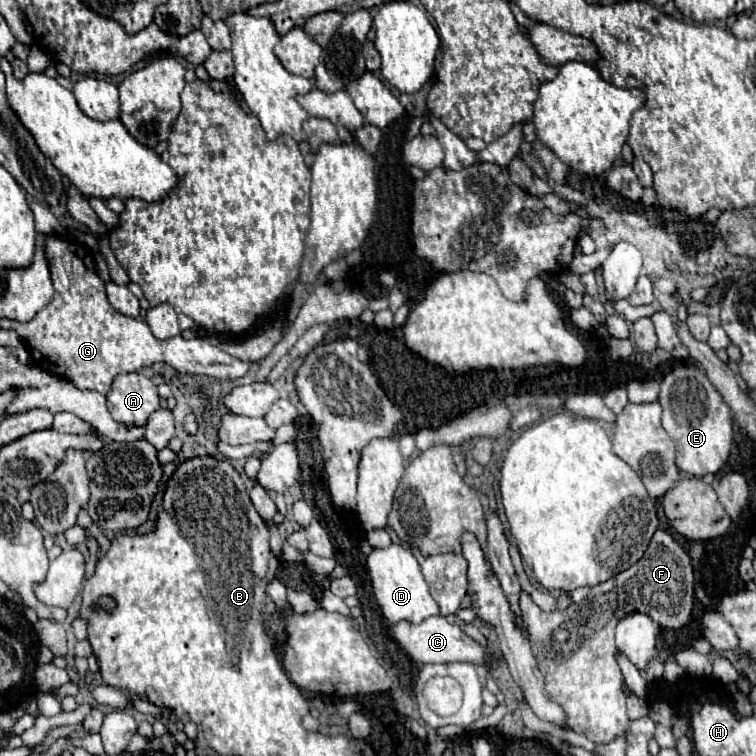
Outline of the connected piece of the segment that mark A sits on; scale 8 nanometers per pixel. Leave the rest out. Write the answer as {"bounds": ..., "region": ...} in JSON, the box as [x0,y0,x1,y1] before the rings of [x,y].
{"bounds":[106,373,160,425],"region":[[[140,373],[118,375],[106,399],[112,417],[126,425],[144,425],[160,407],[156,385]]]}

